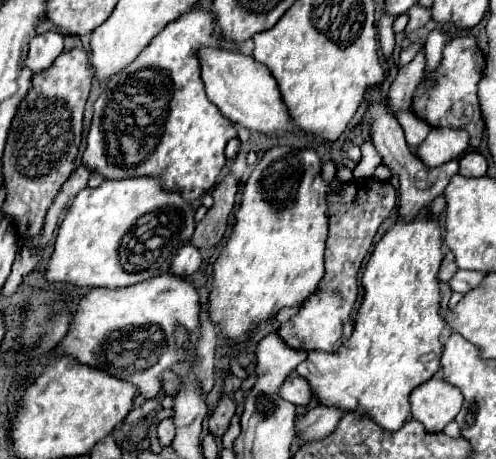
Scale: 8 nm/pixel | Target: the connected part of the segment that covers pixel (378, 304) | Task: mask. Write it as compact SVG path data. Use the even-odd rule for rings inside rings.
M422 212L414 222L396 222L384 236L382 240L376 244L366 268L364 268L364 274L362 274L362 286L364 286L364 298L362 298L362 304L358 308L358 314L354 318L354 332L352 336L342 344L342 348L338 348L336 352L310 352L308 358L298 364L296 372L306 378L310 382L310 388L312 388L312 394L314 398L328 406L328 408L338 408L338 410L344 410L344 412L358 412L360 416L370 416L380 428L386 428L386 430L400 430L406 422L406 418L410 416L410 404L408 404L408 398L410 398L410 392L420 386L422 382L430 380L438 368L440 368L440 356L442 356L442 342L440 342L440 332L444 330L446 322L444 318L440 316L440 284L438 284L438 270L440 270L440 264L442 264L442 238L440 238L440 226L434 218L428 218L428 212Z

